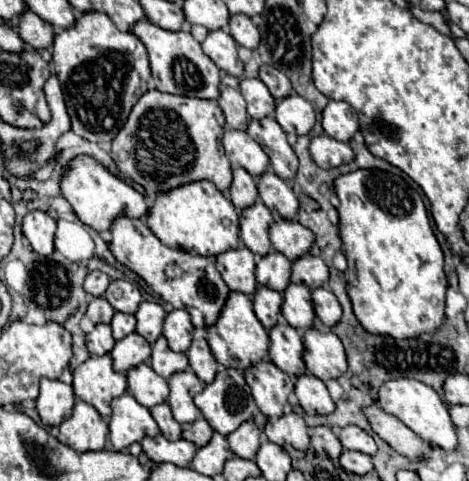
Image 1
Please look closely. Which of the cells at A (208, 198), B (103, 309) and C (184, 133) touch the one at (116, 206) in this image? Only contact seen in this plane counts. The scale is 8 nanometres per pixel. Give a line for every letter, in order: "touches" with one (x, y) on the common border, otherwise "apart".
A: touches (146, 211)
B: apart
C: touches (128, 180)

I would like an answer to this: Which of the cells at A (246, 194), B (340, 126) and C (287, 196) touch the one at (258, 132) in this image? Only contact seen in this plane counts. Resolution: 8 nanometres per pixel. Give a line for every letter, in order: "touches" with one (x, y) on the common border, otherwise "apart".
A: apart
B: apart
C: touches (278, 175)

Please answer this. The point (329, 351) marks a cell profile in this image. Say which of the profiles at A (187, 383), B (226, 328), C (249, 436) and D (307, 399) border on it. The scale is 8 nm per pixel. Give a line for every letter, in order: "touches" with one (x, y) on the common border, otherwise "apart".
A: apart
B: apart
C: apart
D: touches (315, 376)

